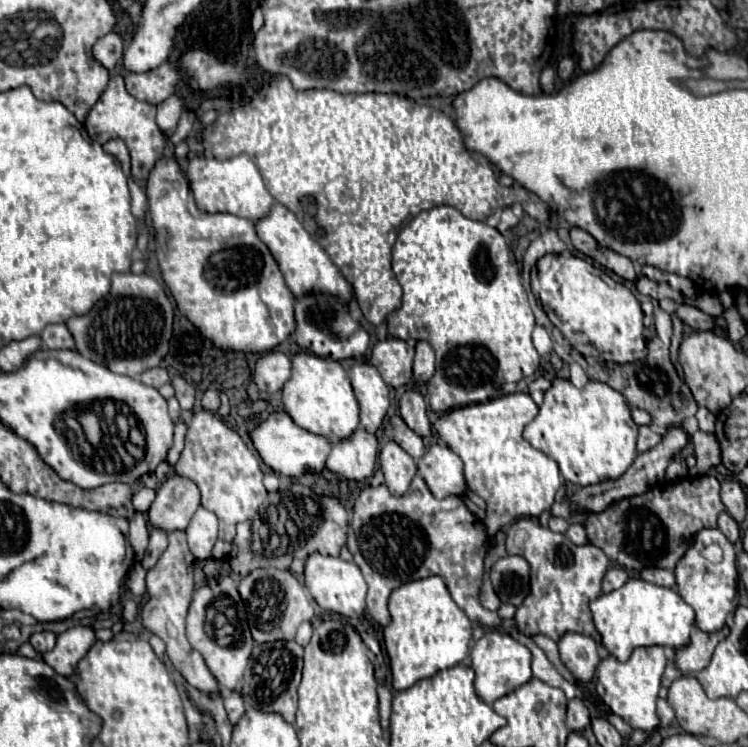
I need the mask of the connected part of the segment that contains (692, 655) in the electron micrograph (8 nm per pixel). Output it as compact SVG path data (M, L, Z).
M693 627L693 635L689 637L689 643L685 647L675 649L673 663L681 673L695 675L697 671L705 669L711 661L711 655L721 639L725 639L729 633L729 627L725 627L721 633L705 633L697 627Z

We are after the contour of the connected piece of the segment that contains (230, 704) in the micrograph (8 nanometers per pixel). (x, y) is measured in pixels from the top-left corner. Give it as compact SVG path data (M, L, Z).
M235 689L229 697L225 697L224 707L230 723L232 725L237 723L243 716L243 713L245 713L245 705L243 705L243 699L241 699L241 691Z

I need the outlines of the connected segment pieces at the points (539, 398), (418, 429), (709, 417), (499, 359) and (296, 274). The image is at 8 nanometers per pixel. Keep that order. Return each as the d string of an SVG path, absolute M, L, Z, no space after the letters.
M537 377L533 383L529 383L527 393L533 397L533 401L535 401L537 405L541 405L541 403L543 403L543 393L545 393L549 387L551 387L551 383L549 383L545 377Z
M405 391L399 399L399 413L403 421L421 437L431 435L431 423L427 419L427 405L419 391Z
M699 407L697 411L697 421L699 421L699 429L705 431L705 433L713 433L715 429L715 415L707 409L707 407Z
M447 205L421 211L397 235L393 247L393 273L403 287L403 303L401 309L395 309L387 319L389 333L401 339L413 337L427 341L435 349L437 371L427 383L433 411L443 413L455 407L497 399L505 383L517 383L537 371L539 353L531 343L535 317L521 285L509 241L495 227L467 219Z
M275 201L269 215L255 221L255 231L257 231L257 237L269 247L275 261L279 263L285 275L285 283L293 291L295 297L301 297L305 291L327 291L327 293L337 295L343 303L349 301L351 285L341 277L339 269L331 263L323 247L311 239L311 235L303 229L303 225L285 205Z

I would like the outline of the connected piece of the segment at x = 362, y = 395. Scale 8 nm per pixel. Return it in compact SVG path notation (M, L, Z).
M355 363L349 369L349 379L361 409L359 425L365 431L375 433L389 409L389 387L381 379L379 371L369 363Z

